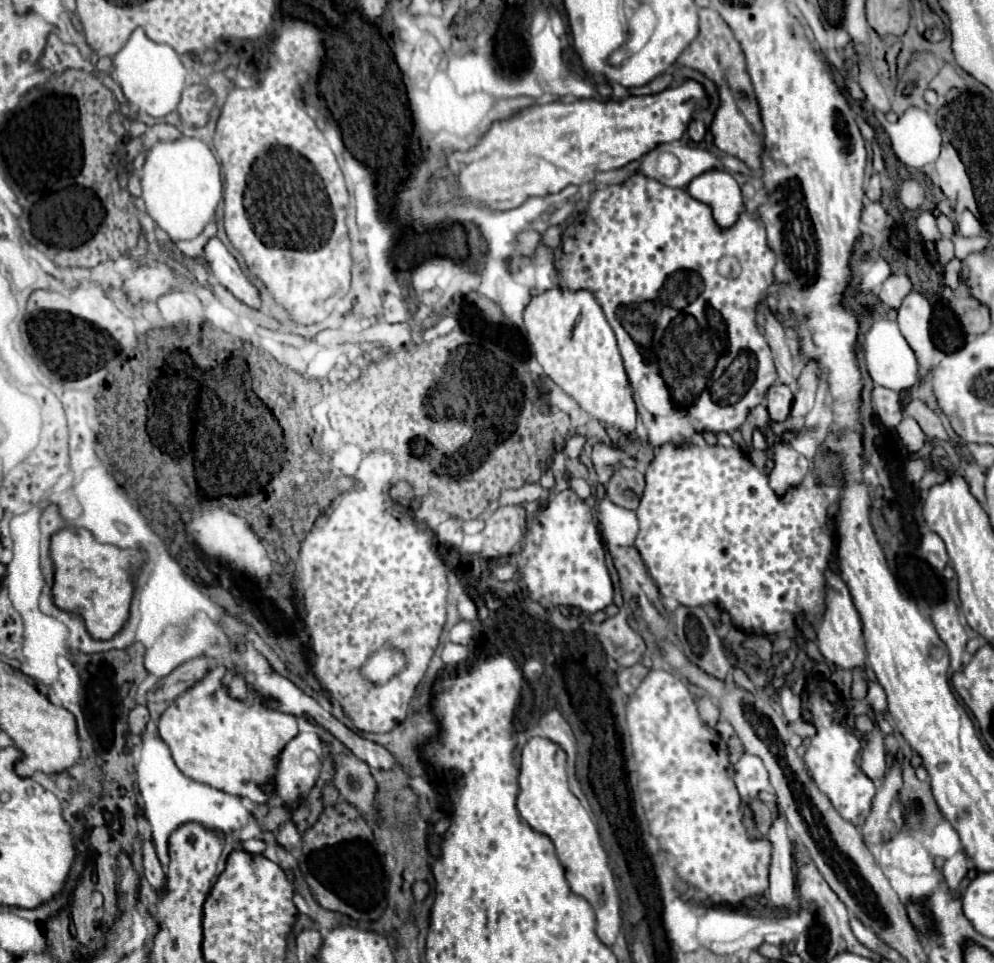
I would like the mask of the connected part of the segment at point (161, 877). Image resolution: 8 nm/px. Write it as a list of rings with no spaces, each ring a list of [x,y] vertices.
[[[139,838],[139,842],[143,850],[143,876],[149,880],[151,886],[161,886],[161,882],[165,882],[165,872],[155,854],[155,846],[151,844],[151,840],[145,838]]]

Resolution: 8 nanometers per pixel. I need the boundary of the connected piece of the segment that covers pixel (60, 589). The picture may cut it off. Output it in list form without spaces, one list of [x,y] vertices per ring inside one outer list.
[[[67,526],[51,536],[51,560],[55,566],[53,602],[65,612],[79,614],[87,632],[97,640],[113,638],[129,616],[133,596],[133,570],[141,564],[141,550],[121,550],[95,542],[87,528]]]

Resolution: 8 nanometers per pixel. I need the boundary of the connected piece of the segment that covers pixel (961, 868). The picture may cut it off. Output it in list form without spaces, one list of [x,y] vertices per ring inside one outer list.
[[[959,852],[957,856],[949,858],[943,866],[943,880],[945,880],[949,890],[955,890],[959,886],[959,882],[965,878],[965,874],[967,874],[967,856],[965,856],[965,852]]]

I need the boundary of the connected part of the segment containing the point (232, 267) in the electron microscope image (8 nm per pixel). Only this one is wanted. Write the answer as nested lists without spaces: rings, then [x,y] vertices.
[[[211,238],[207,242],[205,260],[207,260],[207,266],[209,266],[211,274],[237,300],[241,300],[241,302],[245,302],[253,308],[261,308],[261,300],[259,300],[259,294],[257,294],[255,286],[245,278],[245,274],[241,272],[237,260],[229,254],[229,250],[223,246],[223,242],[219,238]]]

